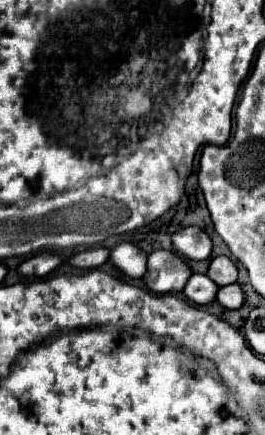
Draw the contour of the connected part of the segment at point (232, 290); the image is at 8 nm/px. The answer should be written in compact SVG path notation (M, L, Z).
M237 283L219 287L219 291L217 291L217 303L221 303L225 309L239 309L243 305L243 301L245 301L243 289Z

